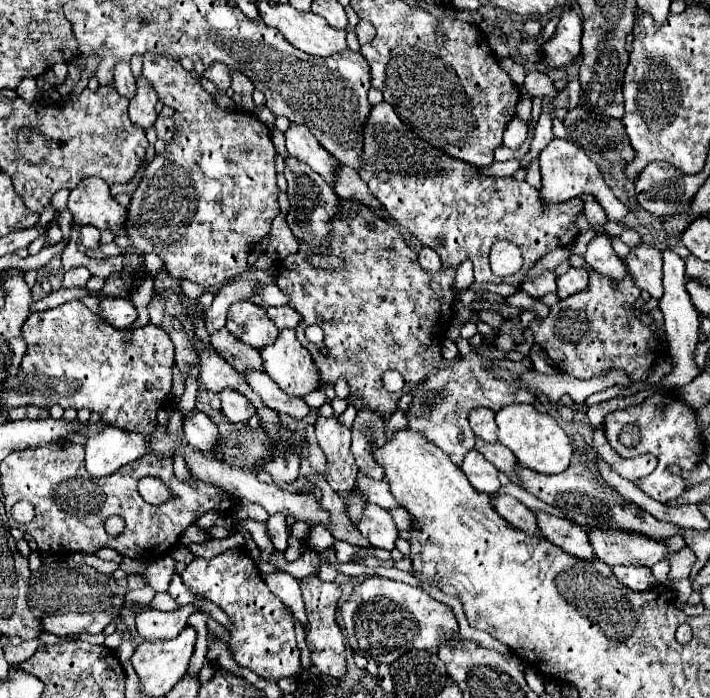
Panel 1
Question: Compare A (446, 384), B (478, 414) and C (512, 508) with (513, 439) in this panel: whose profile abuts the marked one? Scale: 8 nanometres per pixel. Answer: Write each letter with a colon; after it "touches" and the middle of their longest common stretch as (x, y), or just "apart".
A: touches (515, 402)
B: touches (497, 426)
C: apart

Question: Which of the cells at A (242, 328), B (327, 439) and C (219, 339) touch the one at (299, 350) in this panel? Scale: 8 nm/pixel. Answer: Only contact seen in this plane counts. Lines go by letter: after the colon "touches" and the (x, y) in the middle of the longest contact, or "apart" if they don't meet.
A: touches (272, 342)
B: apart
C: touches (261, 359)

